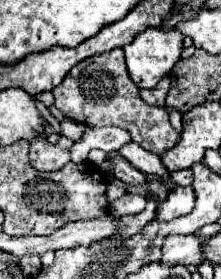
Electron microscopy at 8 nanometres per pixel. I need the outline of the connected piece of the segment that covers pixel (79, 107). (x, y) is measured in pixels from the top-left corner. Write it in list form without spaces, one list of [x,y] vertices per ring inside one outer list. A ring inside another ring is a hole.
[[[121,48],[81,60],[77,66],[71,68],[65,80],[57,88],[53,88],[53,96],[55,96],[55,106],[67,118],[81,122],[85,126],[125,128],[131,134],[133,142],[137,142],[141,148],[149,152],[163,154],[179,138],[179,134],[169,124],[167,110],[159,106],[149,106],[139,98],[139,88],[133,84],[133,80],[127,74]]]

